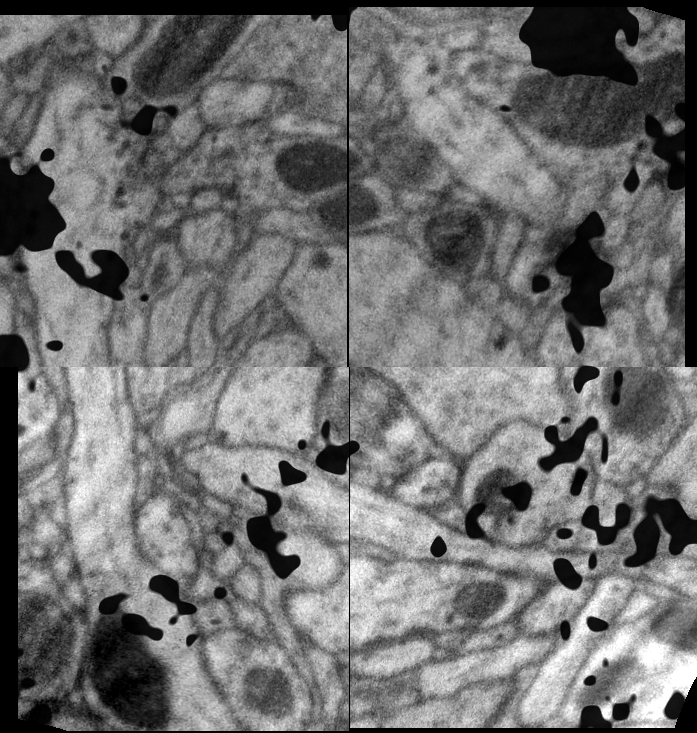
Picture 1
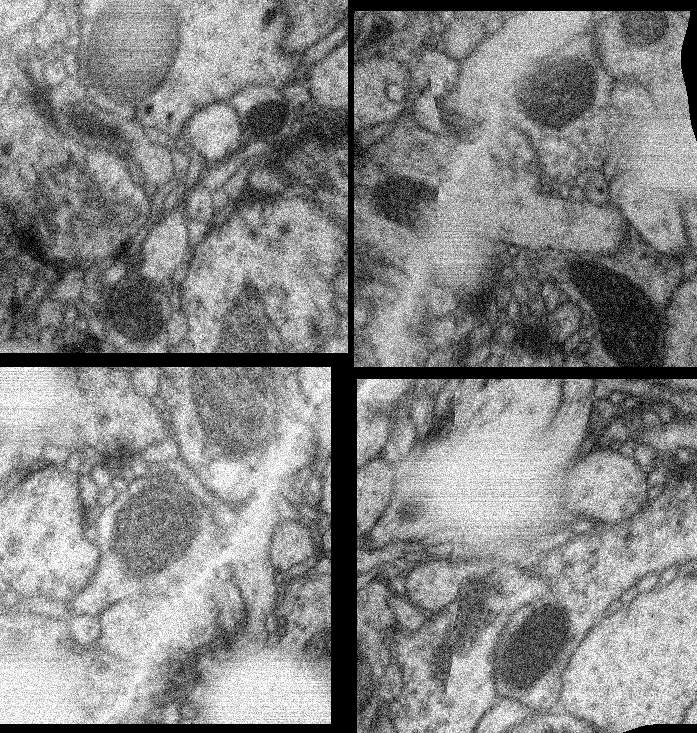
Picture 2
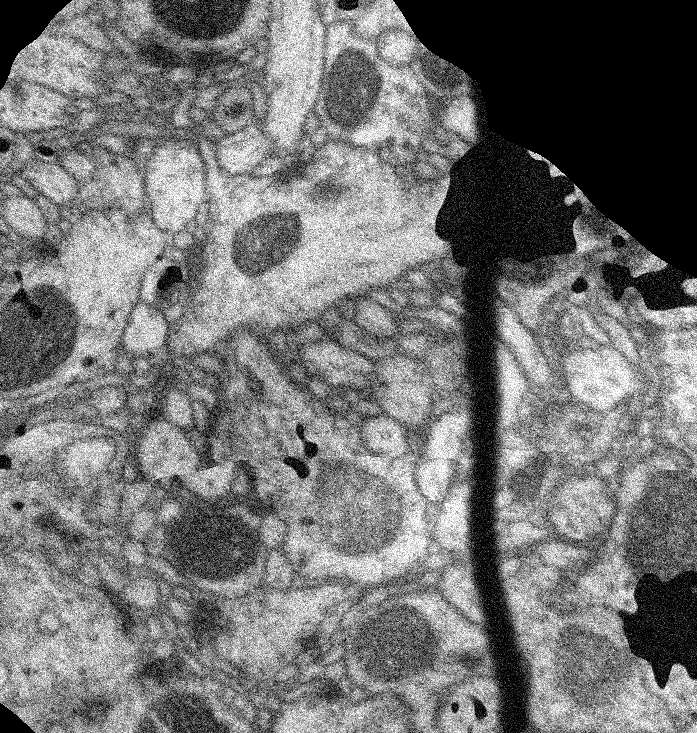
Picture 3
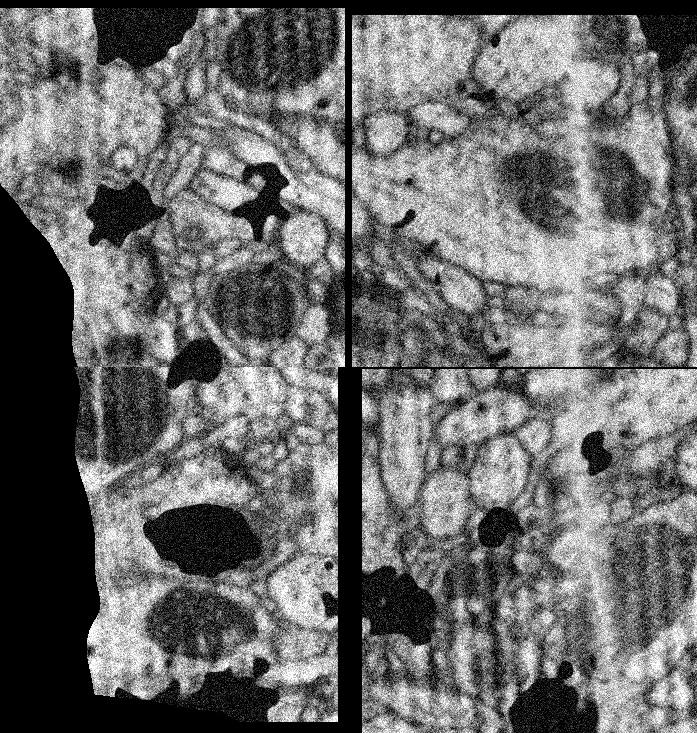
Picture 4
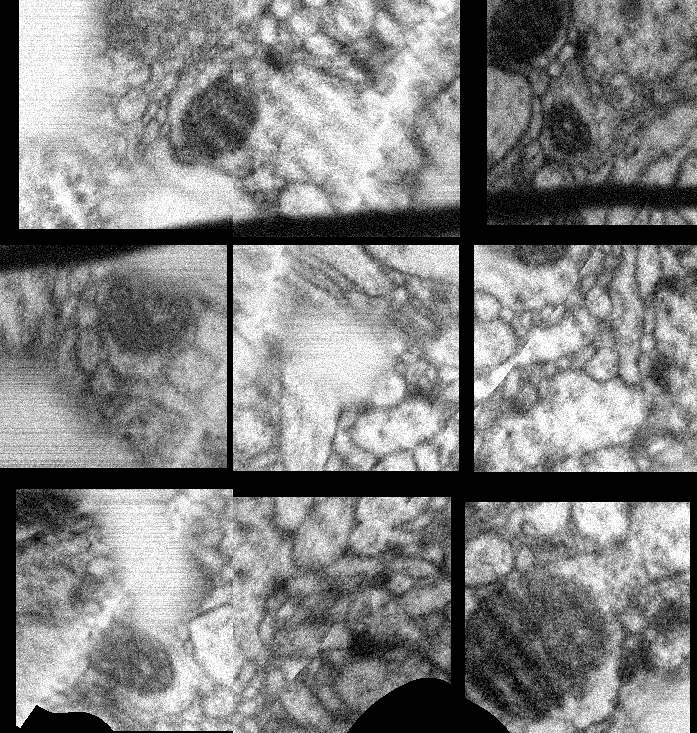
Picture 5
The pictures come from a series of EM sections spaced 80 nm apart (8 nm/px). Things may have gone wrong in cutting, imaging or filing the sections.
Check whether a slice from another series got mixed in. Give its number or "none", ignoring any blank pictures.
1

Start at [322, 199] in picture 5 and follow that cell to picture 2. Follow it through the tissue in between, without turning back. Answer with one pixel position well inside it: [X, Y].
[215, 130]

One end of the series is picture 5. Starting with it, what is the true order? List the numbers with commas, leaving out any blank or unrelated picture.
5, 4, 3, 2

